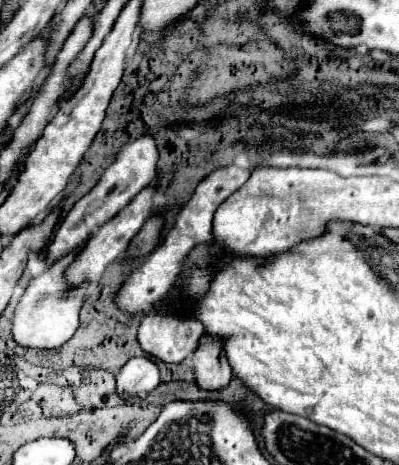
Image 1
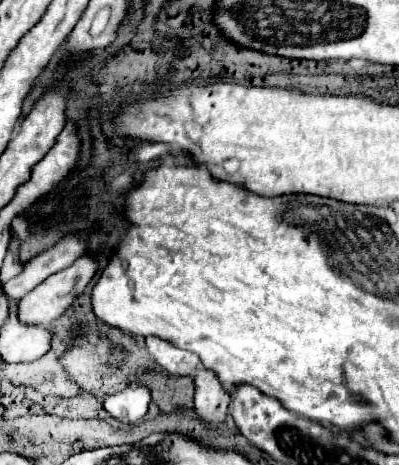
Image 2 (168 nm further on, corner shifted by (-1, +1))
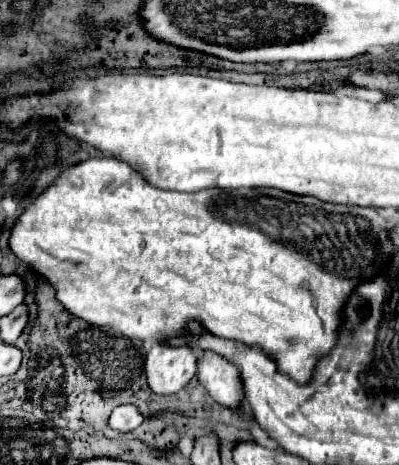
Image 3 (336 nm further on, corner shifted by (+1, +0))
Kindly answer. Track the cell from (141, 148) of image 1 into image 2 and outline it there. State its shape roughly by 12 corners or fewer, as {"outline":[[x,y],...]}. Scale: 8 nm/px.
{"outline":[[66,236],[28,260],[2,284],[10,302],[20,300],[50,274],[86,252],[88,238]]}

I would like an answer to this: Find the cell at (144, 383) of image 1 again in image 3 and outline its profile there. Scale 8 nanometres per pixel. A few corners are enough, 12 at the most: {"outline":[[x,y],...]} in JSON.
{"outline":[[136,405],[112,409],[110,427],[122,433],[142,425],[144,415]]}

